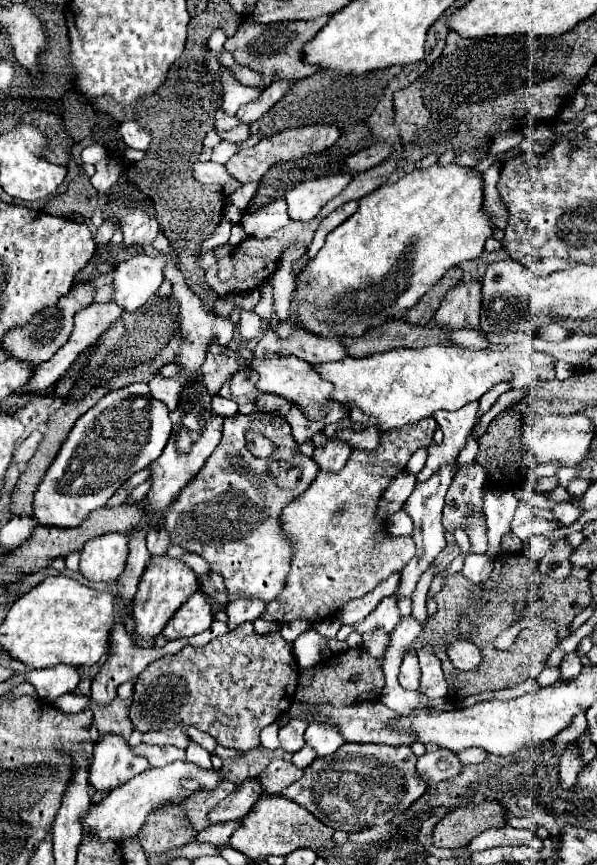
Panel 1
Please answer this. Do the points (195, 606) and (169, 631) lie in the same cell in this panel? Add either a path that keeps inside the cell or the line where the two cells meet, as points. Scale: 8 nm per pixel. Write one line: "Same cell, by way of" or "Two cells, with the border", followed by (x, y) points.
Same cell, by way of (192, 627), (178, 634)

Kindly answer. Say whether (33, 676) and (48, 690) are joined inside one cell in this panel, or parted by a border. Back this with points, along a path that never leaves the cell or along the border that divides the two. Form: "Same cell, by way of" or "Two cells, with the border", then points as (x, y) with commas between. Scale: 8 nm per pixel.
Same cell, by way of (42, 681)

